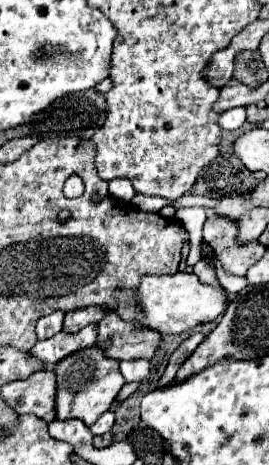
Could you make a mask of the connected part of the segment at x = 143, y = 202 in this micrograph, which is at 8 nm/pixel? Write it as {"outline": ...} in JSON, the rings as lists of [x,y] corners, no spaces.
{"outline":[[[136,194],[136,196],[132,198],[130,204],[134,204],[134,206],[136,206],[138,210],[142,210],[142,212],[160,212],[162,206],[170,204],[170,200],[160,198],[160,196],[144,196],[144,194]]]}

